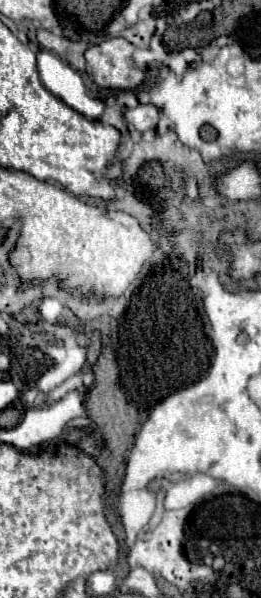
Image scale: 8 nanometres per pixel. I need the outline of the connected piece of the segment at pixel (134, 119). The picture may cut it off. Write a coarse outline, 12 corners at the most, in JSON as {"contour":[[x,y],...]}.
{"contour":[[153,105],[125,111],[125,119],[139,131],[153,129],[159,111]]}

